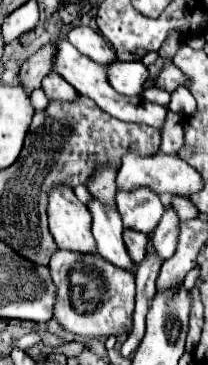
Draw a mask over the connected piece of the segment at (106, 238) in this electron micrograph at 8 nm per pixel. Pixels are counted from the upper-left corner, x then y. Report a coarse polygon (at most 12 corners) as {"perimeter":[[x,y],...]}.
{"perimeter":[[98,199],[88,203],[98,255],[134,271],[122,241],[120,213]]}

